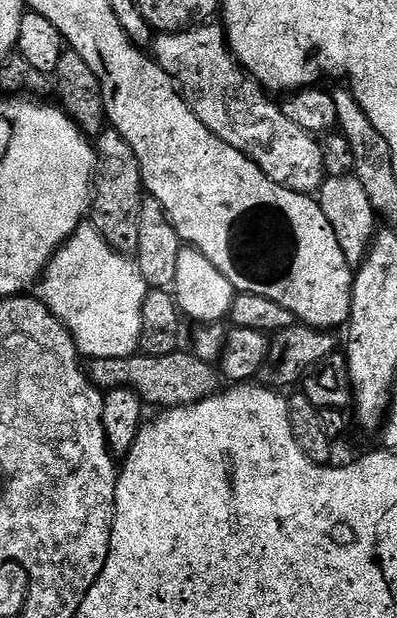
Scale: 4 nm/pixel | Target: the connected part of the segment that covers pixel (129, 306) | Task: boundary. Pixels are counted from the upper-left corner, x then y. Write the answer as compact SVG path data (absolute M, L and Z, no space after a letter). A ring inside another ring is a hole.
M85 221L76 229L74 235L59 248L49 265L43 271L43 278L47 283L39 280L37 291L47 291L47 295L37 295L46 306L55 299L53 317L63 322L63 327L69 329L69 333L75 342L75 348L80 356L88 360L101 357L129 357L139 351L139 338L141 337L141 305L145 305L145 297L149 290L145 277L141 277L141 269L134 258L128 257L119 251L114 251L101 237L96 224ZM51 271L59 271L55 279L55 295L51 295Z

